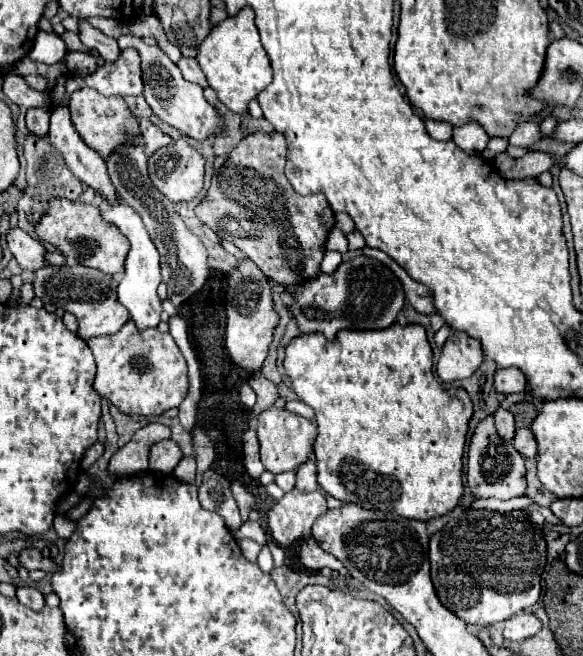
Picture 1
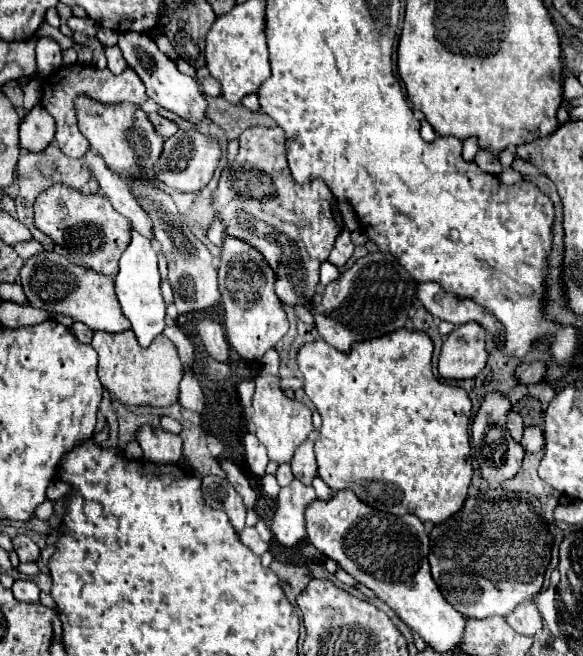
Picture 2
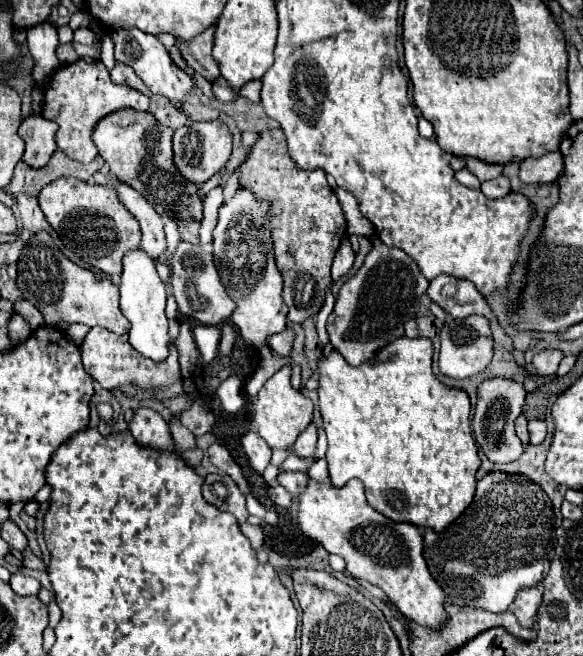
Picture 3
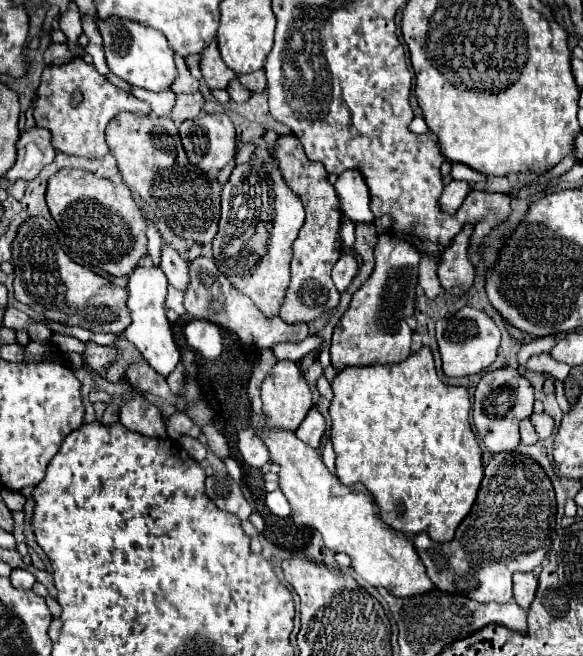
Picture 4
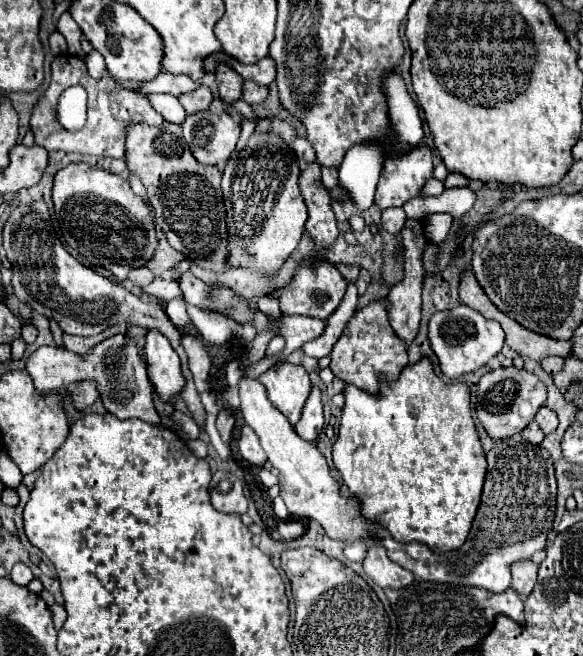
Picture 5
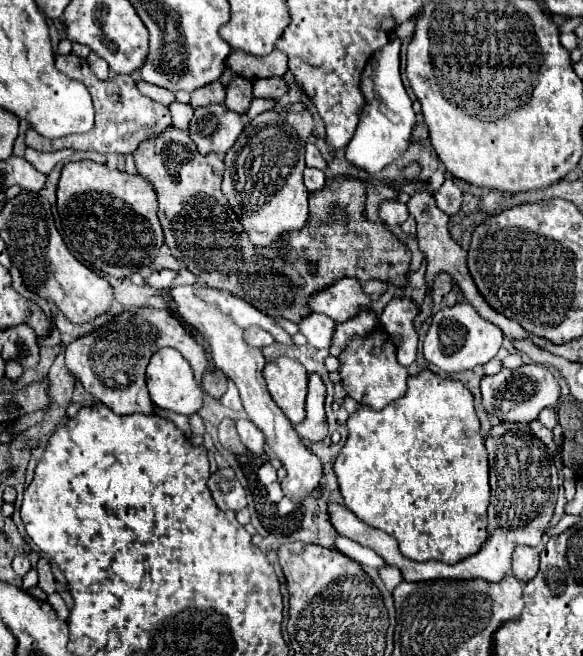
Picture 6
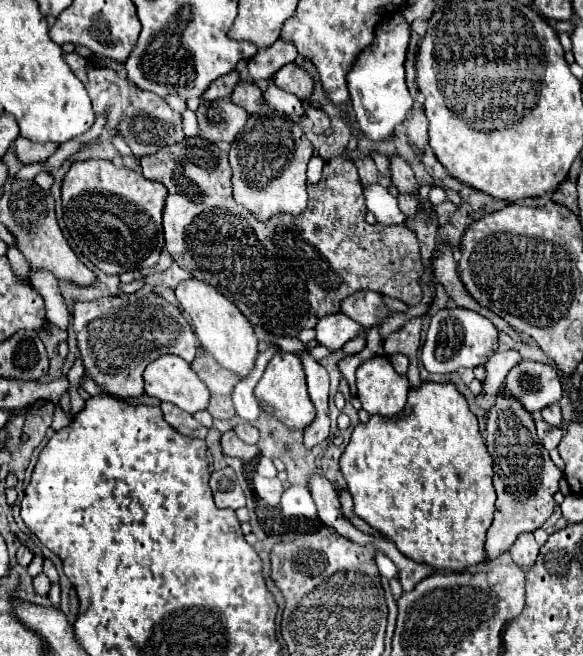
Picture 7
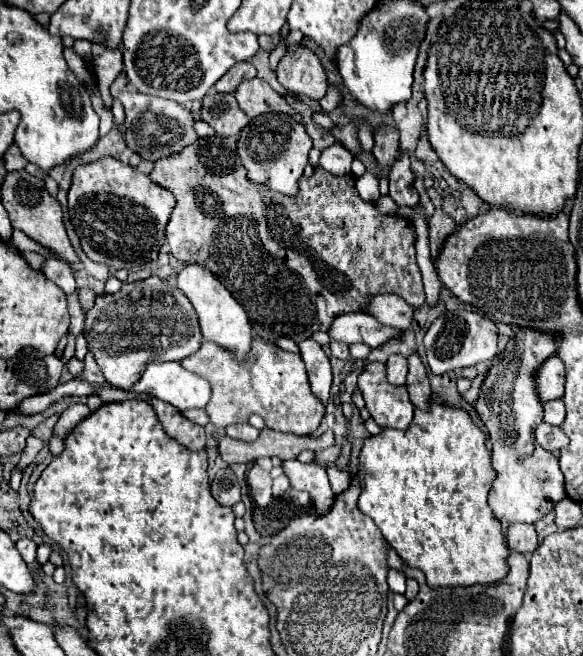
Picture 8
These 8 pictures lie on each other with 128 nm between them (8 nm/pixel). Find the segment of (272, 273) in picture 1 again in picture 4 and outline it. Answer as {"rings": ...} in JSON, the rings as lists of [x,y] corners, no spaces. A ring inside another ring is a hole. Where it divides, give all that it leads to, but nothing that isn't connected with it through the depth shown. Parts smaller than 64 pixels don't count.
{"rings":[[[292,134],[278,136],[276,148],[272,152],[272,160],[278,162],[278,170],[286,186],[300,196],[306,210],[306,220],[300,228],[298,238],[292,244],[292,264],[290,264],[292,280],[290,280],[284,304],[280,308],[280,318],[286,324],[310,322],[330,312],[332,308],[336,308],[340,302],[340,292],[336,290],[330,278],[330,270],[342,252],[342,240],[338,234],[342,212],[338,214],[338,196],[334,192],[334,186],[328,182],[328,172],[320,162],[306,160],[304,150],[300,148],[300,142],[296,140],[296,136]]]}

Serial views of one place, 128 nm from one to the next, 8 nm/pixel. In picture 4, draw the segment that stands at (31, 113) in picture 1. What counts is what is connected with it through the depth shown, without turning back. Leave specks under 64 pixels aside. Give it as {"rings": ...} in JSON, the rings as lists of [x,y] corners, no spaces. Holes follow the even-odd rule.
{"rings":[[[34,126],[30,130],[24,130],[18,140],[16,164],[8,172],[10,182],[18,178],[32,180],[46,164],[54,160],[54,154],[56,150],[52,148],[52,134],[46,128]]]}

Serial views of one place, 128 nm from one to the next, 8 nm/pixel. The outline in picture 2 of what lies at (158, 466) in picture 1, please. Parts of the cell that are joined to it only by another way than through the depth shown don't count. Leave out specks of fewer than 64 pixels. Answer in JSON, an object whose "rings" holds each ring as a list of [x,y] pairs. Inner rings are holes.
{"rings":[[[144,426],[138,430],[138,444],[144,450],[144,458],[154,464],[178,464],[180,460],[182,440],[176,434]]]}

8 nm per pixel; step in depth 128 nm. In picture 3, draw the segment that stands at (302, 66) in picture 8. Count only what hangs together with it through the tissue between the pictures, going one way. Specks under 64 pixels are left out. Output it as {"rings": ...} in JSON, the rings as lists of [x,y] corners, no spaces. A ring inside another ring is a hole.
{"rings":[[[218,76],[214,82],[210,82],[212,84],[212,94],[214,94],[214,98],[216,100],[220,100],[220,102],[230,102],[230,100],[234,100],[236,98],[236,92],[232,92],[232,88],[228,88],[228,84],[226,84],[226,80],[222,78],[222,76]]]}

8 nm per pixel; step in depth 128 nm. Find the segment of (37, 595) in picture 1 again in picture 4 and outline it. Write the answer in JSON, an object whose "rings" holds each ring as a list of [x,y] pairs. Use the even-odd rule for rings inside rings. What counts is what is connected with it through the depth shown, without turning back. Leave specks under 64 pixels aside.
{"rings":[[[18,568],[18,570],[12,570],[10,582],[12,582],[12,586],[18,588],[18,590],[32,590],[32,586],[36,584],[34,576],[32,576],[30,572],[26,572],[26,570],[20,570],[20,568]]]}

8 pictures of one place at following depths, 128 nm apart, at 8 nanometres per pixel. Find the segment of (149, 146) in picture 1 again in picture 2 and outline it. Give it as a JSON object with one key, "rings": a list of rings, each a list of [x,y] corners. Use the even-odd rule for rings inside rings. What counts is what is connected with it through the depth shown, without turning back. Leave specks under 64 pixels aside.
{"rings":[[[150,114],[148,118],[150,118],[150,122],[154,124],[156,134],[158,134],[158,136],[162,136],[164,140],[168,140],[168,138],[178,130],[178,126],[176,126],[174,122],[170,122],[170,120],[166,120],[166,118],[158,116],[158,114]]]}

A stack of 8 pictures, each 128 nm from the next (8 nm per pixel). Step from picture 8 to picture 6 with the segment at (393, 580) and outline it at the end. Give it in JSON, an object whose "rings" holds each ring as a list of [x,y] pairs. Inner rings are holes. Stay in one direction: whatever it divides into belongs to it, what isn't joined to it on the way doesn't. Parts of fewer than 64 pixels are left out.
{"rings":[[[338,536],[338,550],[340,550],[342,554],[358,561],[360,564],[364,564],[364,566],[372,566],[372,568],[384,566],[384,560],[382,560],[374,550],[368,550],[368,548],[352,542],[350,538]]]}

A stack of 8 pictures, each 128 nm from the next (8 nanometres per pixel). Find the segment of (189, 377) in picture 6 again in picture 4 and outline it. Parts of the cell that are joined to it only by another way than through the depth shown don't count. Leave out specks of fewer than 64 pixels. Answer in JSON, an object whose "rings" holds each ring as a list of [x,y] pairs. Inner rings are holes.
{"rings":[[[136,266],[134,272],[130,274],[130,280],[128,280],[128,300],[126,300],[126,306],[130,310],[130,316],[132,316],[132,324],[120,332],[120,334],[105,334],[105,333],[93,333],[88,329],[80,328],[79,326],[68,326],[60,324],[54,321],[49,321],[47,327],[50,328],[52,334],[61,333],[76,337],[82,342],[92,341],[101,345],[110,345],[116,340],[126,340],[130,344],[134,344],[142,356],[146,358],[146,362],[162,376],[168,376],[176,364],[180,362],[180,350],[178,350],[178,344],[174,342],[174,334],[172,334],[172,326],[166,318],[166,308],[164,308],[164,300],[166,300],[166,276],[160,268],[148,268],[148,266]]]}

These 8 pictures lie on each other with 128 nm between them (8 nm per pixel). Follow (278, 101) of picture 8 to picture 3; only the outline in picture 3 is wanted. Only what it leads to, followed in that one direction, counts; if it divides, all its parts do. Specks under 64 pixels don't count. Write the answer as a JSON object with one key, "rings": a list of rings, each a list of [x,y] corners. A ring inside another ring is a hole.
{"rings":[[[214,24],[208,26],[204,32],[200,32],[198,36],[194,36],[192,40],[178,40],[176,38],[176,46],[182,52],[182,58],[186,60],[186,64],[190,68],[194,68],[196,72],[200,72],[206,80],[214,80],[220,70],[218,64],[212,62],[212,38],[214,38]]]}

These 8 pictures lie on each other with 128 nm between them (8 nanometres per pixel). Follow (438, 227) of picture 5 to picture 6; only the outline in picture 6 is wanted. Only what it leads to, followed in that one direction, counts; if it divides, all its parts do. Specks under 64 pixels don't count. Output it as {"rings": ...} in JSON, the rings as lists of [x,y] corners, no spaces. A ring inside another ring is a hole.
{"rings":[[[450,176],[446,178],[446,182],[442,184],[442,188],[434,194],[438,206],[452,218],[460,212],[460,204],[462,204],[462,188],[456,184],[456,180]]]}

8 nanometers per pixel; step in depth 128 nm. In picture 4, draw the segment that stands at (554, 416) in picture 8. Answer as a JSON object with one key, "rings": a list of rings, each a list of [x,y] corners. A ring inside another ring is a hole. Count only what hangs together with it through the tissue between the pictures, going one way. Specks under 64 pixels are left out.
{"rings":[[[542,412],[542,414],[532,414],[530,420],[532,420],[532,424],[534,424],[534,428],[536,428],[536,434],[538,434],[540,440],[544,440],[544,438],[548,438],[548,436],[552,434],[554,420],[552,420],[548,414],[544,414],[544,412]]]}

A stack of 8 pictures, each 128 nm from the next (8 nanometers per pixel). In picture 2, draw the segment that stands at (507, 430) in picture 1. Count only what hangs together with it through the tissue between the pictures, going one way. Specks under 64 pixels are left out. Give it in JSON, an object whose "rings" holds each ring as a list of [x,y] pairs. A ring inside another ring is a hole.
{"rings":[[[514,410],[508,412],[506,428],[508,428],[508,432],[512,434],[512,438],[514,438],[516,442],[520,442],[520,438],[522,438],[522,430],[524,430],[524,428],[522,428],[522,418],[520,418],[518,412],[514,412]]]}

